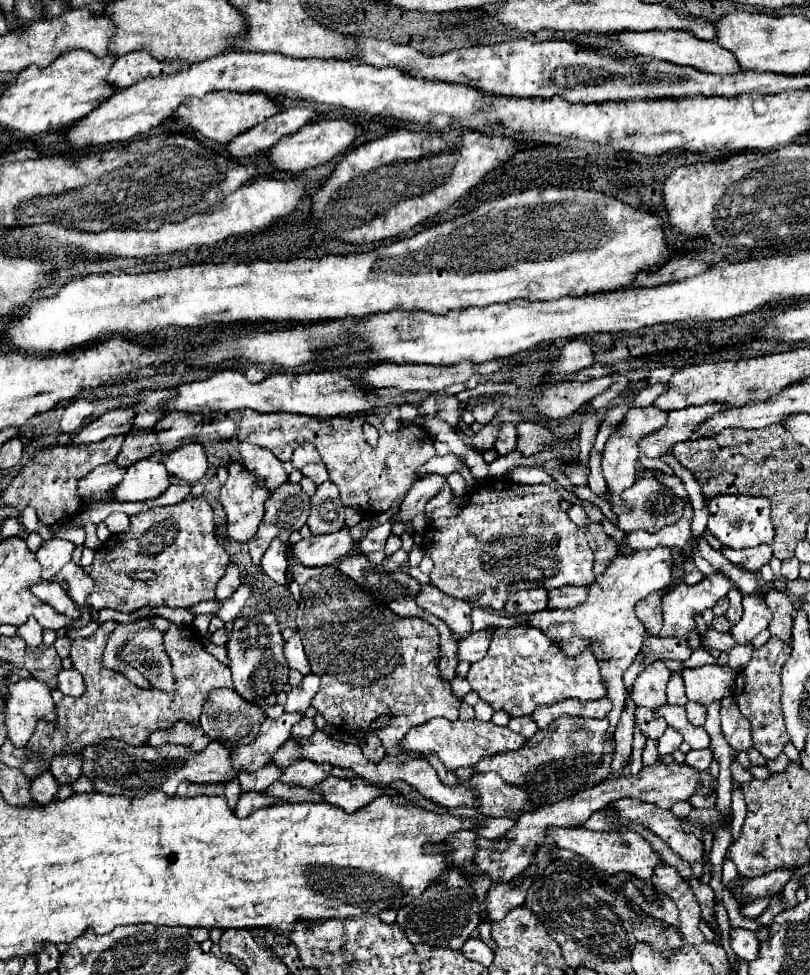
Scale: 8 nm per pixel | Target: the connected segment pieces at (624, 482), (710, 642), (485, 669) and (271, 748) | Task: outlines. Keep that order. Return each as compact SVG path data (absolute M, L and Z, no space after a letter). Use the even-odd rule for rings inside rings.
M631 408L631 412L627 412L627 416L623 418L623 422L619 424L619 432L609 436L605 448L603 448L603 460L601 460L601 468L607 480L607 490L611 494L611 504L619 504L621 502L621 492L623 488L629 488L631 484L635 484L637 480L637 458L639 458L639 442L661 430L667 422L667 414L669 410L661 410L661 408Z
M711 630L707 632L705 636L705 644L709 648L715 648L715 650L721 650L721 652L729 652L737 642L733 640L731 632L717 632L717 630Z
M531 626L497 628L487 656L471 666L467 680L481 700L489 702L493 710L505 710L509 716L529 716L539 706L551 706L567 698L597 700L607 694L591 648L569 658L555 640L549 640L539 628Z
M285 712L277 720L267 718L261 724L257 738L249 746L233 752L235 768L239 768L239 772L243 772L243 770L257 770L263 764L267 764L271 760L271 756L283 746L283 742L289 740L293 724L297 724L301 718L303 718L301 712L291 712L291 714Z

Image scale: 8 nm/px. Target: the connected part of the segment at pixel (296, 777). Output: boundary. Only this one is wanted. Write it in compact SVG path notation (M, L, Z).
M297 760L287 770L283 770L281 780L287 784L297 784L303 788L313 788L327 778L327 764L311 764L309 760Z

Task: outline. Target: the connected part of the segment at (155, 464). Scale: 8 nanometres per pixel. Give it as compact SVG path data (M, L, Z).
M153 458L131 464L125 472L123 482L113 488L113 500L117 502L143 502L159 498L169 488L171 474L165 464Z

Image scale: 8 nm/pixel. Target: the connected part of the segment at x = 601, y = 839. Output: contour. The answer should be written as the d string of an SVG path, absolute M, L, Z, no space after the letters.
M549 828L547 834L555 840L557 848L577 852L581 858L585 858L593 870L603 872L605 876L615 876L619 872L629 872L641 880L649 880L653 876L653 870L663 864L663 858L659 852L653 850L653 846L633 830L625 832L591 832L585 828Z

